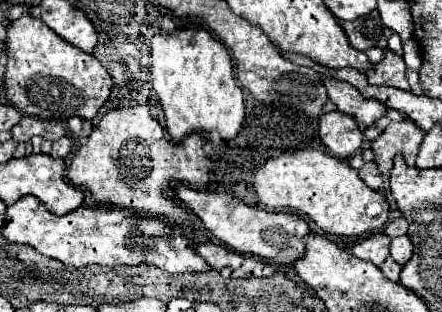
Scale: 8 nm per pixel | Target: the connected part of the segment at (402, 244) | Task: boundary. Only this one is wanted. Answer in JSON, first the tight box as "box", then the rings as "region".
{"box":[391,236,413,266],"region":[[[397,236],[391,240],[391,258],[397,264],[403,266],[411,258],[411,252],[413,252],[413,244],[407,236]]]}

